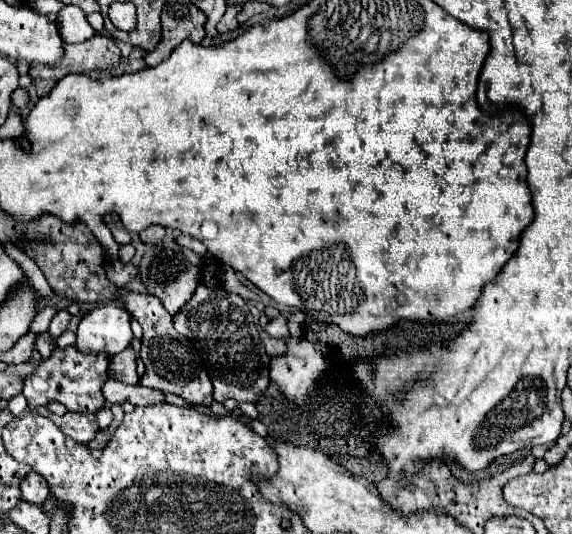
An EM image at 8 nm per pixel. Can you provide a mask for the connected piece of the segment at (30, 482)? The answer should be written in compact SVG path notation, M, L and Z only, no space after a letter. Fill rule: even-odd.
M30 471L30 475L26 475L26 479L20 483L22 489L22 499L34 505L42 505L46 501L46 495L50 493L46 487L46 479L42 479L42 475L38 475L36 471Z

